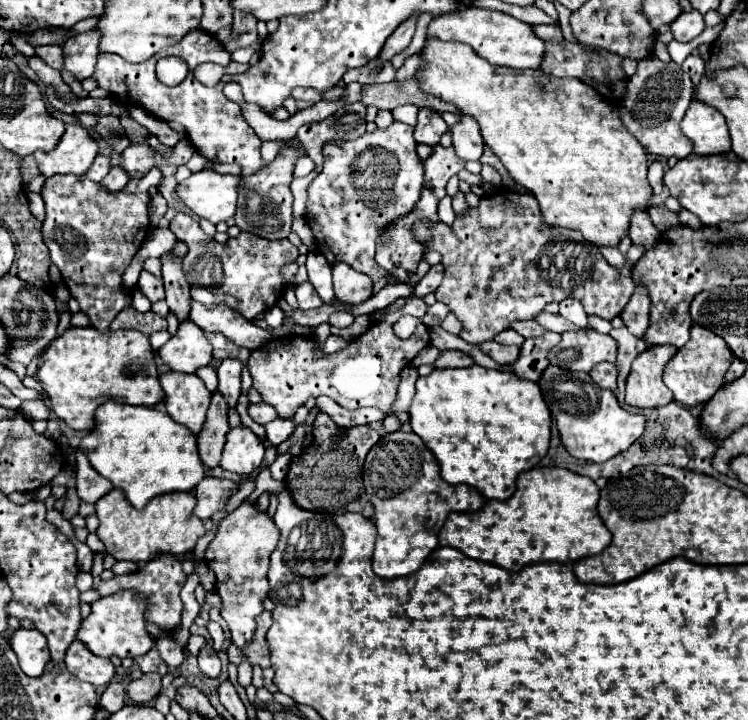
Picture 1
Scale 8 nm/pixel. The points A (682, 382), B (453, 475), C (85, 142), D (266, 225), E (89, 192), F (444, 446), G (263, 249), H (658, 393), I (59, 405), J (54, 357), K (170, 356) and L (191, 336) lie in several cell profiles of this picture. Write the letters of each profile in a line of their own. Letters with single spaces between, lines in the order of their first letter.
A
B F
C
D
E
G
H
I J
K L

